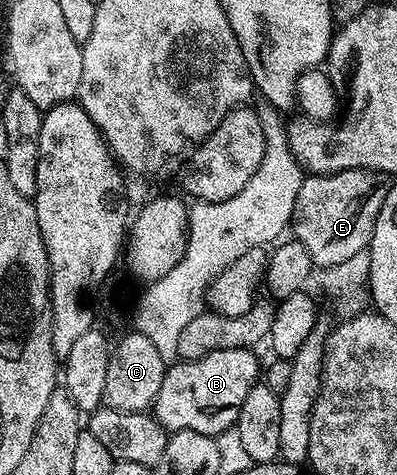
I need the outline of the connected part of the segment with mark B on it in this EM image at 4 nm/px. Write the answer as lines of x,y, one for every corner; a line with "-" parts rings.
246,347
222,349
201,359
177,361
165,370
162,389
154,404
154,418
168,433
174,431
193,431
217,437
224,431
231,431
238,421
238,413
242,409
242,401
246,401
246,393
256,386
262,375
262,363
256,360
255,350

